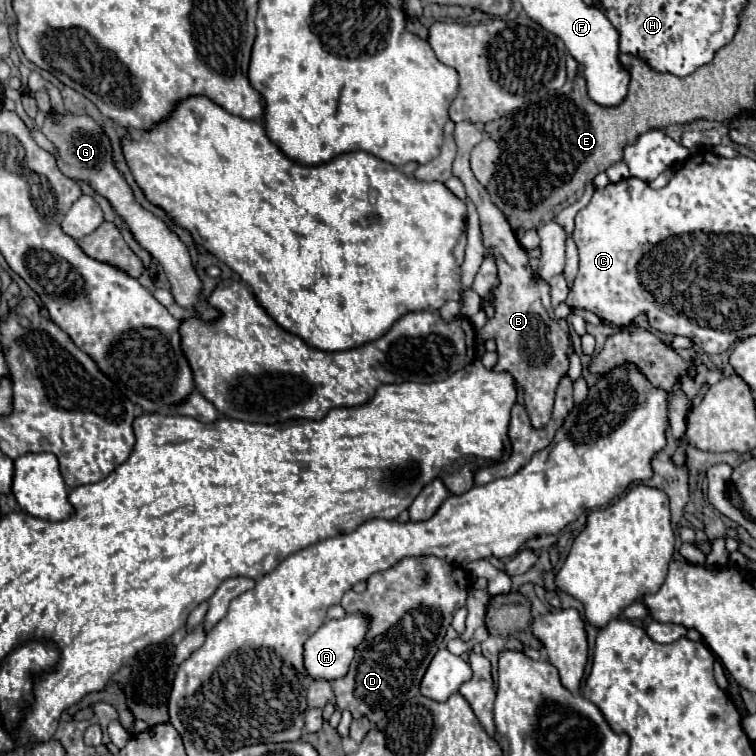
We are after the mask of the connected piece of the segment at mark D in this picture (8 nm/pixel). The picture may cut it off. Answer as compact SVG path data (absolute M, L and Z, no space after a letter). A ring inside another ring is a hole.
M428 555L428 557L406 557L388 571L370 575L364 593L346 591L340 603L346 609L346 613L366 613L372 619L372 623L370 623L370 633L366 635L366 639L356 651L356 657L352 659L350 671L342 679L332 681L336 705L342 711L344 709L350 711L354 719L366 717L370 719L370 723L378 723L390 707L416 697L420 689L420 679L428 663L432 661L434 653L438 651L446 635L446 629L452 623L452 615L468 601L468 591L472 587L472 581L474 579L466 569L454 567L438 557Z

